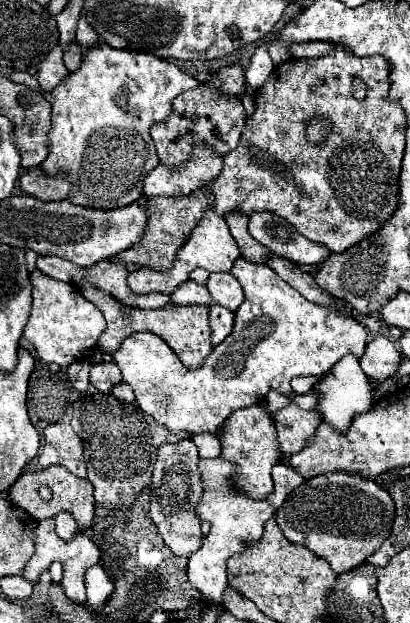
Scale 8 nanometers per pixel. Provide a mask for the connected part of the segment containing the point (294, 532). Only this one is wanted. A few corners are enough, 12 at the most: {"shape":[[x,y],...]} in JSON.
{"shape":[[346,472],[276,510],[284,538],[350,572],[390,536],[394,500]]}

